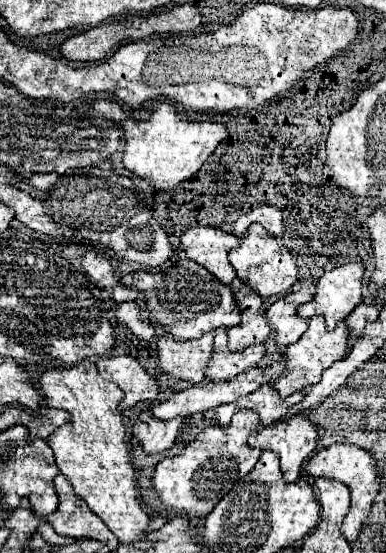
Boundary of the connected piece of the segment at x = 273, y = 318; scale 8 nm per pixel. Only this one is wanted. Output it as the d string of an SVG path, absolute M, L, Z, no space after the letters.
M277 301L273 307L267 309L267 321L277 333L277 343L287 347L291 343L297 343L301 335L307 331L307 325L295 315L295 305L279 305Z

